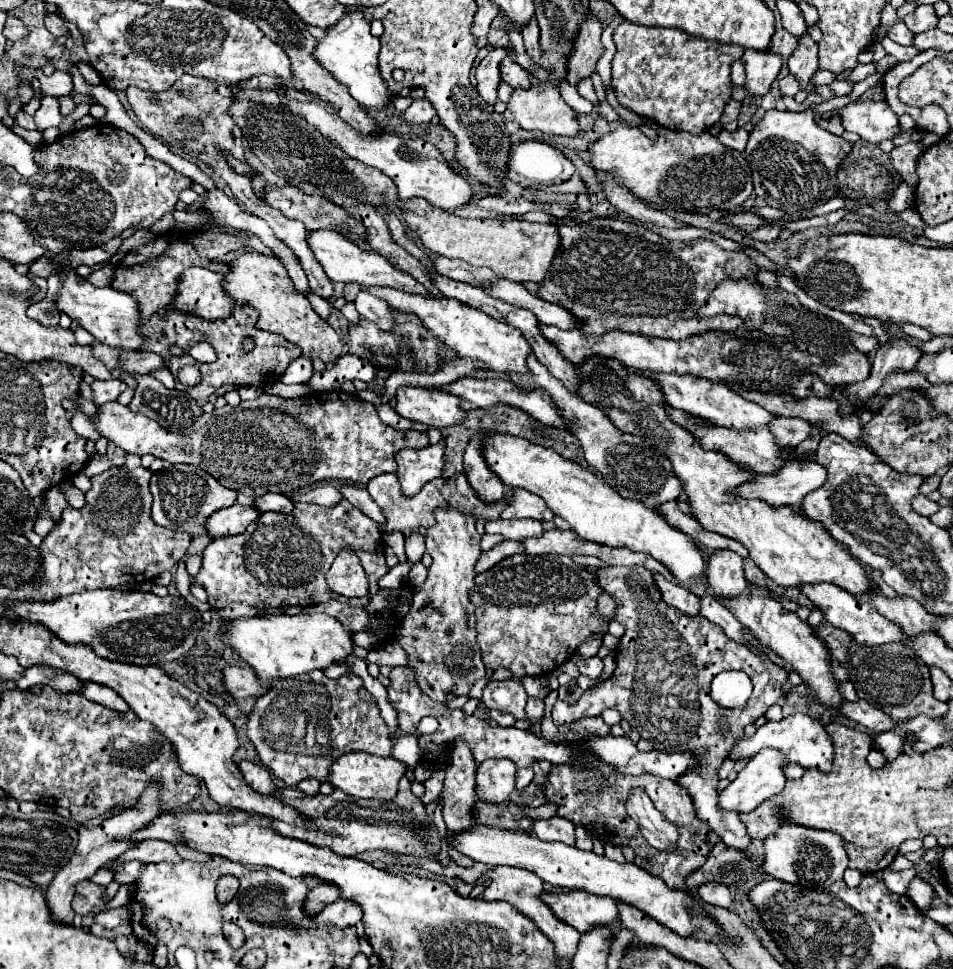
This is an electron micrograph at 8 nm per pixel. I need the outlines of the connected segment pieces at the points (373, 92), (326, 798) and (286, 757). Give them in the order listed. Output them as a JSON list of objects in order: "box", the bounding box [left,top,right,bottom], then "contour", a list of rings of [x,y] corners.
[{"box":[314,11,392,109],"contour":[[[354,11],[344,15],[334,27],[326,29],[326,37],[320,39],[314,57],[328,69],[332,75],[348,85],[350,95],[366,109],[388,109],[392,105],[392,91],[384,83],[380,69],[378,69],[378,53],[380,53],[380,39],[370,35],[370,25],[366,23],[364,15]]]},{"box":[268,779,440,861],"contour":[[[408,779],[400,781],[400,791],[392,801],[366,801],[366,799],[350,797],[344,791],[334,791],[330,795],[284,799],[282,803],[288,803],[296,811],[300,811],[300,815],[304,815],[308,821],[314,823],[312,829],[312,827],[296,827],[276,819],[268,819],[270,827],[284,837],[296,837],[312,845],[330,847],[336,855],[346,855],[346,857],[354,857],[356,853],[362,853],[366,849],[382,849],[382,851],[398,851],[414,857],[426,855],[432,861],[440,859],[438,853],[432,853],[428,849],[430,841],[422,835],[422,831],[424,833],[430,831],[432,823],[426,805],[410,791]]]},{"box":[248,671,392,787],"contour":[[[310,671],[298,677],[276,681],[266,691],[266,695],[260,695],[256,699],[254,709],[248,715],[248,739],[254,743],[264,767],[274,777],[294,787],[296,783],[308,777],[326,781],[330,765],[344,753],[364,751],[378,757],[388,757],[392,753],[388,727],[380,717],[378,705],[366,703],[358,697],[360,687],[362,687],[362,679],[352,673],[346,673],[340,679],[330,679],[322,671]]]}]

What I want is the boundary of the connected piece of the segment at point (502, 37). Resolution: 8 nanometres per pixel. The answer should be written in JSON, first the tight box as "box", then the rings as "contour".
{"box":[488,19,510,47],"contour":[[[500,19],[492,21],[492,25],[490,25],[490,31],[488,31],[488,43],[490,43],[492,47],[508,47],[508,45],[510,45],[508,35],[506,35],[504,25],[502,25]]]}

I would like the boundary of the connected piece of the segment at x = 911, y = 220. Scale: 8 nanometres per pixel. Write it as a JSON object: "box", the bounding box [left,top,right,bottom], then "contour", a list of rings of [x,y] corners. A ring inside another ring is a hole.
{"box":[898,211,926,229],"contour":[[[902,211],[902,213],[898,213],[898,217],[900,217],[904,223],[908,223],[908,225],[912,225],[912,227],[916,227],[916,229],[924,229],[924,227],[926,227],[926,223],[918,217],[916,211]]]}

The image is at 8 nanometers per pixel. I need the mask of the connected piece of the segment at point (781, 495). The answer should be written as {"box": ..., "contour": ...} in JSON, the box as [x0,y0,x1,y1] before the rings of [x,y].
{"box":[736,461,828,509],"contour":[[[790,461],[776,475],[760,475],[754,483],[744,483],[736,495],[744,499],[764,499],[766,503],[800,509],[804,495],[824,485],[828,471],[816,461]]]}

